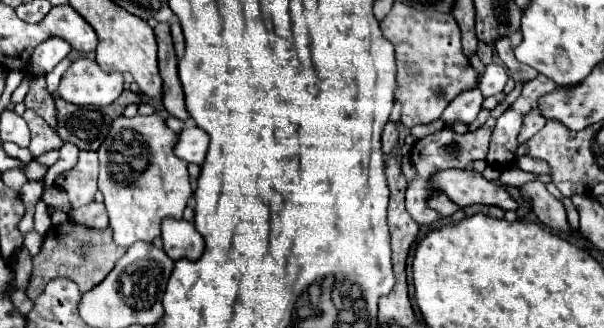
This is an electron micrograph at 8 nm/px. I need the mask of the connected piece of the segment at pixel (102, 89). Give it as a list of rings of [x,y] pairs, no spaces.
[[[78,58],[64,72],[58,94],[78,106],[108,106],[124,90],[124,78],[118,72],[106,74],[96,60]]]

